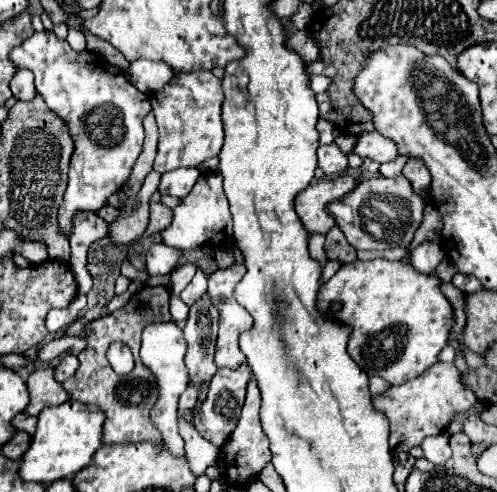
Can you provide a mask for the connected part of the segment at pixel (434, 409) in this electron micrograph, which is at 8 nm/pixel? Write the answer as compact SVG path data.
M438 362L428 368L416 380L410 380L400 386L390 386L384 394L374 396L372 404L376 410L384 412L390 420L390 448L396 454L408 452L412 446L420 444L426 436L434 436L446 430L452 412L470 408L476 402L476 394L464 386L462 372L448 362Z

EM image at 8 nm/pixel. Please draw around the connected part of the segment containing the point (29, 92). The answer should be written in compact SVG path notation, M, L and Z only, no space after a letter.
M20 68L10 82L10 90L16 100L32 100L36 94L32 72L28 72L26 68Z

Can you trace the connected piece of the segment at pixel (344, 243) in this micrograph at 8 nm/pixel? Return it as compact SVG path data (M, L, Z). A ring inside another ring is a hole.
M336 226L326 234L324 250L330 260L338 260L342 264L356 260L356 250L348 244L348 240L344 240L344 234Z

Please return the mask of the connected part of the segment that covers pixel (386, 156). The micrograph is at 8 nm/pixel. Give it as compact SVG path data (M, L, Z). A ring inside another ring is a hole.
M362 132L354 152L362 158L372 158L376 162L392 162L398 158L396 144L378 132Z

